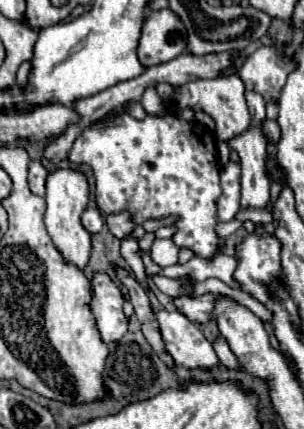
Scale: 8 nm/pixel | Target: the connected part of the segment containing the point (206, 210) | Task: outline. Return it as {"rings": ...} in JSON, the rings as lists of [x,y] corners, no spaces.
{"rings":[[[172,109],[162,117],[148,115],[144,121],[134,117],[110,115],[106,125],[94,125],[76,137],[70,161],[86,163],[96,177],[96,201],[100,211],[130,211],[134,223],[176,215],[178,233],[172,241],[194,249],[200,257],[212,257],[218,247],[214,233],[216,199],[220,197],[216,141],[212,133],[196,123],[178,119]]]}

